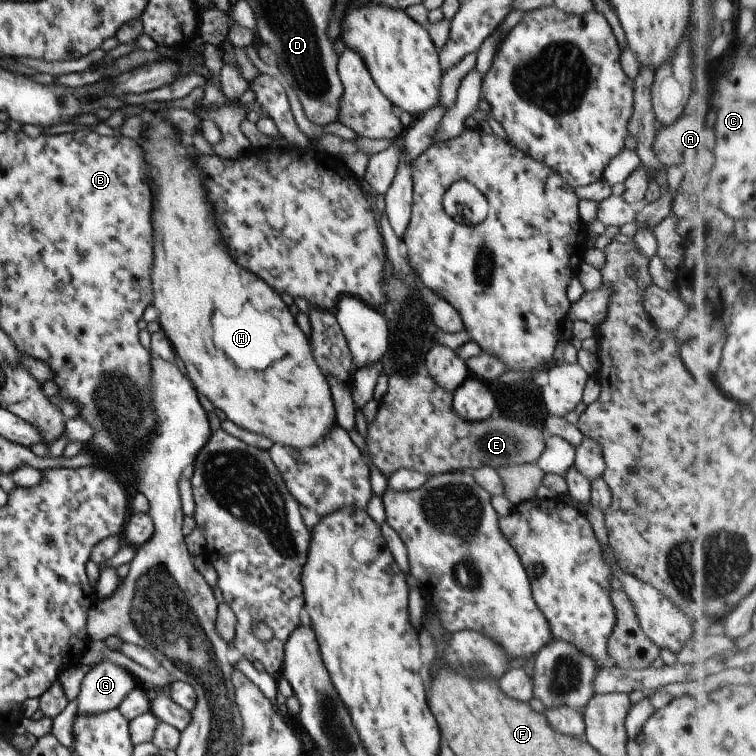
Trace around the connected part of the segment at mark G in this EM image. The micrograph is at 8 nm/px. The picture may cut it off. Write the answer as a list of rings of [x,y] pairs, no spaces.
[[[102,660],[89,667],[77,696],[77,714],[80,716],[102,714],[118,708],[124,697],[136,688],[133,674],[110,660]]]

